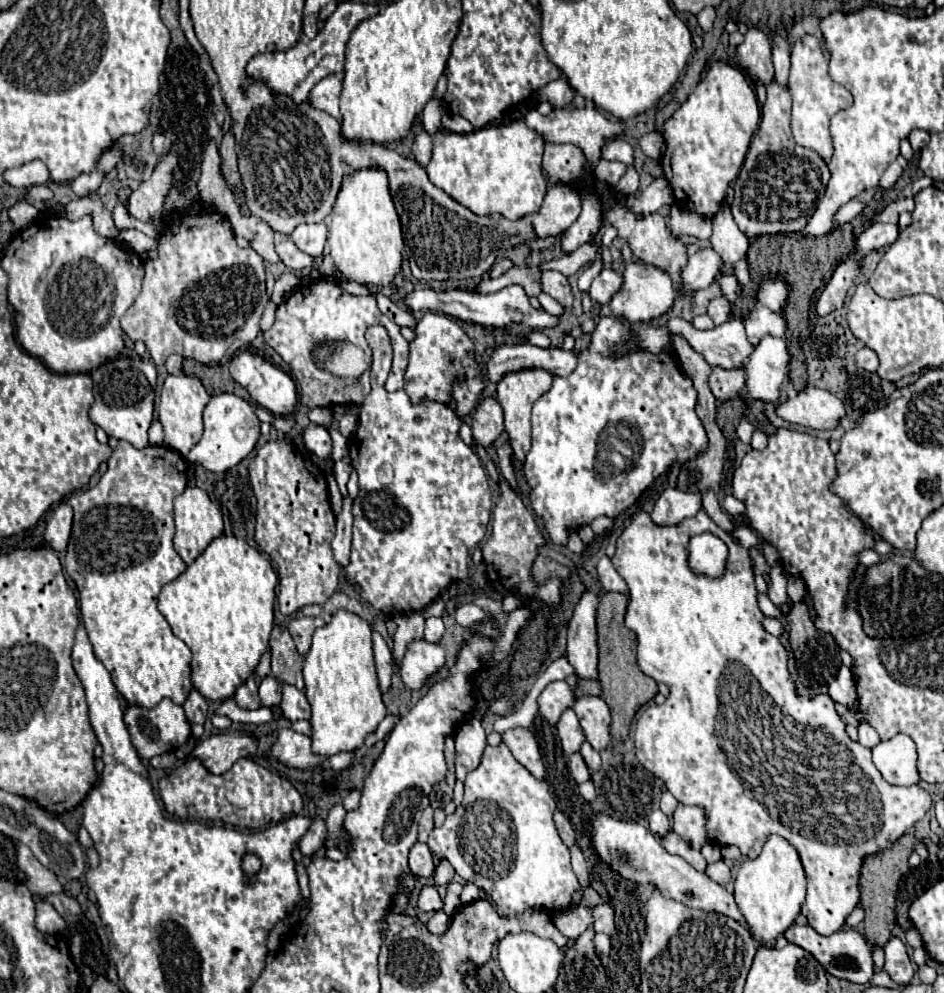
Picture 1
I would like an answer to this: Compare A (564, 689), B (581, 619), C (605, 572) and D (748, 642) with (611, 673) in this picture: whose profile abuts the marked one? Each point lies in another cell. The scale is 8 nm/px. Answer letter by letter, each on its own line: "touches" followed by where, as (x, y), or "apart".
A: apart
B: touches (596, 636)
C: touches (616, 591)
D: touches (636, 643)

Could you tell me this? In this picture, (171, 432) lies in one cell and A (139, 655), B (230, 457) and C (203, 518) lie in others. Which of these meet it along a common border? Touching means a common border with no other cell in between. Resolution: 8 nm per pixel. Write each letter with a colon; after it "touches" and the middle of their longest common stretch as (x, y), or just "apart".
A: touches (174, 449)
B: touches (202, 427)
C: apart

